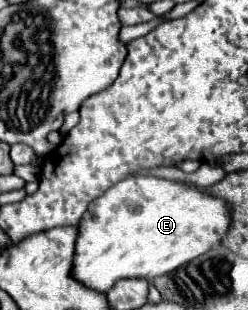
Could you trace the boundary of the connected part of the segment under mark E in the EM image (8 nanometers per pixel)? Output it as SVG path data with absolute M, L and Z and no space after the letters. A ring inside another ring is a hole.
M126 177L104 195L100 195L80 219L80 237L76 239L74 277L90 289L106 293L116 281L130 277L144 277L152 281L158 275L170 273L180 265L208 253L214 245L220 245L232 223L232 211L228 203L198 187L188 187L180 181L168 181L158 177Z

